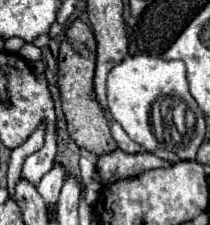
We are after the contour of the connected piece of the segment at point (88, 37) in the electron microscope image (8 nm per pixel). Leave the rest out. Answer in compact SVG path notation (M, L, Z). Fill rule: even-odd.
M75 19L73 25L67 29L65 39L61 41L59 51L59 91L61 91L61 105L67 119L67 131L71 139L95 155L105 155L117 149L115 139L111 137L107 117L93 93L93 71L95 71L95 37L91 29Z

